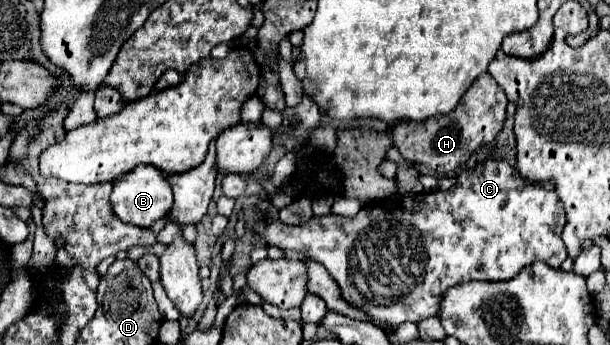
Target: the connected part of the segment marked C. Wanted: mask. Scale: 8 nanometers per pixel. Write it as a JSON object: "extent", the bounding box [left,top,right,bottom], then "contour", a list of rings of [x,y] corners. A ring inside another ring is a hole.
{"extent":[252,160,568,326],"contour":[[[486,160],[474,168],[462,170],[456,176],[456,184],[444,192],[436,190],[416,196],[396,194],[382,202],[364,206],[354,218],[326,214],[320,218],[314,216],[302,226],[286,226],[278,220],[256,222],[252,230],[266,246],[302,252],[304,258],[320,262],[338,282],[348,304],[364,310],[378,322],[400,326],[404,322],[418,322],[436,316],[442,292],[464,280],[510,280],[522,268],[532,266],[538,260],[544,260],[552,268],[560,268],[568,258],[566,246],[560,238],[564,224],[566,214],[552,182],[532,182],[522,178],[506,160]],[[364,264],[368,274],[362,272]]]}

